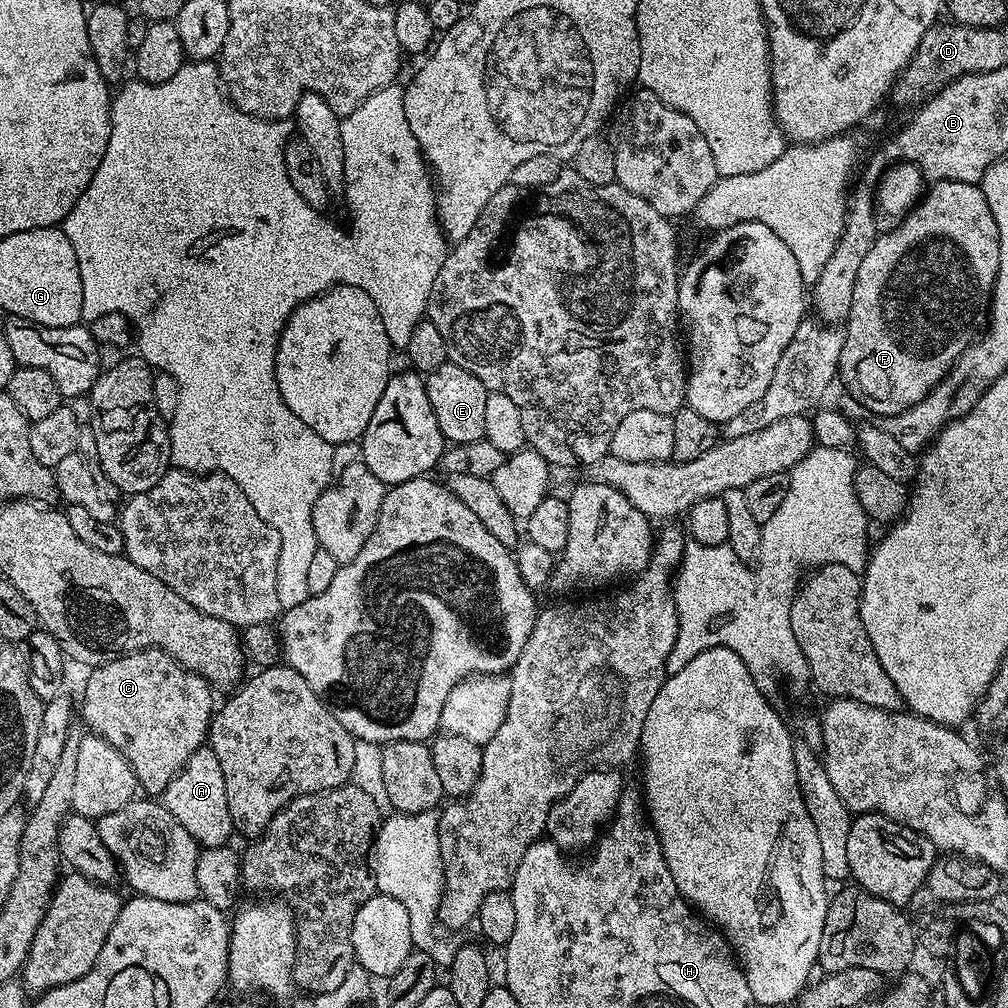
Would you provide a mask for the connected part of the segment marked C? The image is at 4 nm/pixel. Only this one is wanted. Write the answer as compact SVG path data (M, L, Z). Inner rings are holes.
M142 648L139 652L127 652L125 656L114 658L105 664L97 664L91 669L92 672L88 676L88 681L84 684L84 720L89 724L91 731L95 735L101 736L106 742L110 742L112 746L117 748L126 759L128 765L132 768L132 772L136 776L137 785L141 789L144 788L149 797L159 797L166 790L168 783L173 780L178 773L186 766L186 762L190 758L190 754L194 754L194 750L205 747L206 741L210 736L212 727L212 718L214 715L214 704L212 708L213 689L208 681L202 679L198 674L191 672L189 668L184 668L170 654L166 654L161 648Z

